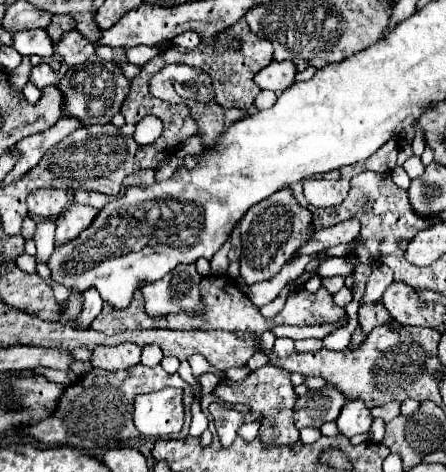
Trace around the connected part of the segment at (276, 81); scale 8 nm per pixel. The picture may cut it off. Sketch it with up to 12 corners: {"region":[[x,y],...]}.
{"region":[[273,60],[253,80],[263,90],[283,92],[293,84],[295,64]]}

